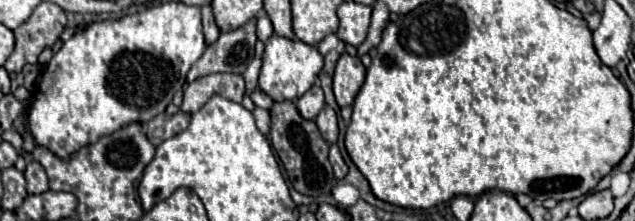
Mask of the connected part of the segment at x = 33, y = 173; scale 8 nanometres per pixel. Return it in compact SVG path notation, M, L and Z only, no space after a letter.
M30 161L26 165L24 177L26 177L26 183L28 183L26 185L28 193L44 193L44 191L48 191L48 177L46 177L44 167L38 161Z

